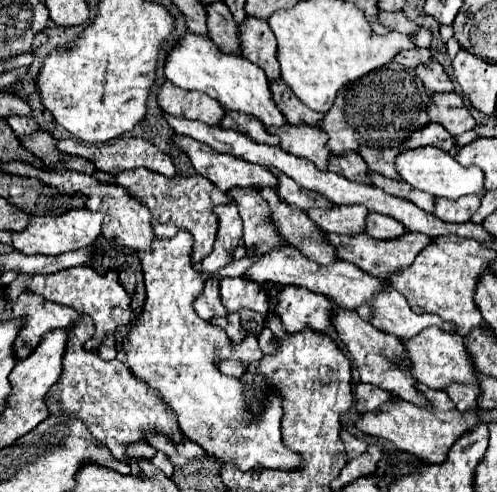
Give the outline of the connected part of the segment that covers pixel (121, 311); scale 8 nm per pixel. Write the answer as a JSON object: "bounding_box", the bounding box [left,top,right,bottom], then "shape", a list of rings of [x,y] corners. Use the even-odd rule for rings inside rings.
{"bounding_box":[27,266,133,350],"shape":[[[73,266],[55,274],[35,274],[27,282],[27,288],[39,294],[43,300],[69,306],[79,314],[89,316],[95,322],[95,333],[84,345],[86,350],[96,350],[109,332],[115,332],[119,326],[127,326],[133,320],[133,312],[129,308],[129,296],[121,288],[117,270],[107,270],[105,274],[99,274],[91,266]]]}

